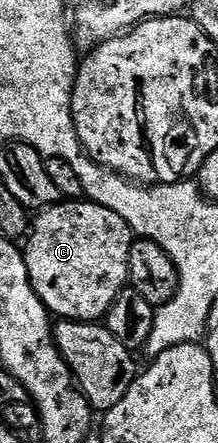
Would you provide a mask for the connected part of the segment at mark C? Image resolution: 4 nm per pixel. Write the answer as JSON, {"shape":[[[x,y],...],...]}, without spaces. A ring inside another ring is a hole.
{"shape":[[[65,199],[40,210],[32,218],[23,252],[31,283],[50,314],[66,321],[100,322],[118,295],[130,284],[129,252],[134,240],[133,230],[127,222],[119,219],[119,215],[115,215],[115,211],[107,211],[107,207],[88,199]]]}

